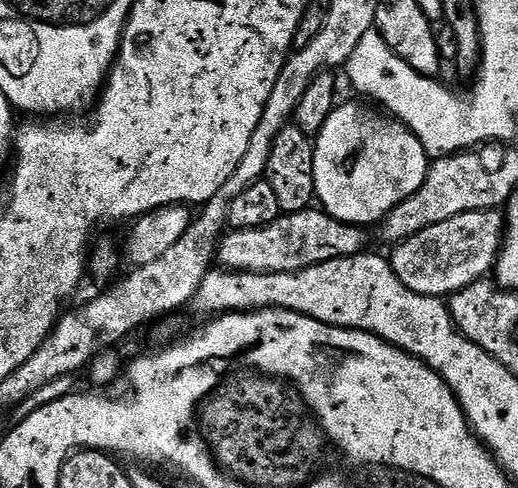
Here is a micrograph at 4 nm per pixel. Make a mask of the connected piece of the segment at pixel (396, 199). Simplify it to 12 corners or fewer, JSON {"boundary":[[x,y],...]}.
{"boundary":[[335,106],[314,139],[314,193],[378,225],[431,160],[405,123]]}

